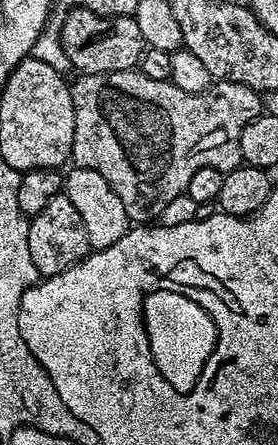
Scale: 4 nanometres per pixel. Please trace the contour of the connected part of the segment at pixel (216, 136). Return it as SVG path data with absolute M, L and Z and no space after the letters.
M139 70L111 72L110 74L90 74L89 76L80 74L75 78L77 80L73 79L70 84L72 101L74 102L74 146L72 147L72 160L81 168L98 170L98 174L102 174L102 178L106 178L106 182L110 182L110 190L114 190L114 194L118 194L118 198L122 198L122 206L126 206L126 214L129 221L132 222L152 222L159 218L162 210L166 210L167 204L174 202L174 198L187 193L190 178L194 178L195 172L202 170L202 166L216 168L222 173L240 167L242 163L242 146L240 145L242 130L255 116L261 115L262 112L261 93L256 92L250 86L242 86L238 82L218 80L213 82L204 92L186 94L186 90L178 90L178 86L174 86L171 80L154 82L154 78L146 78L146 74L142 74Z

